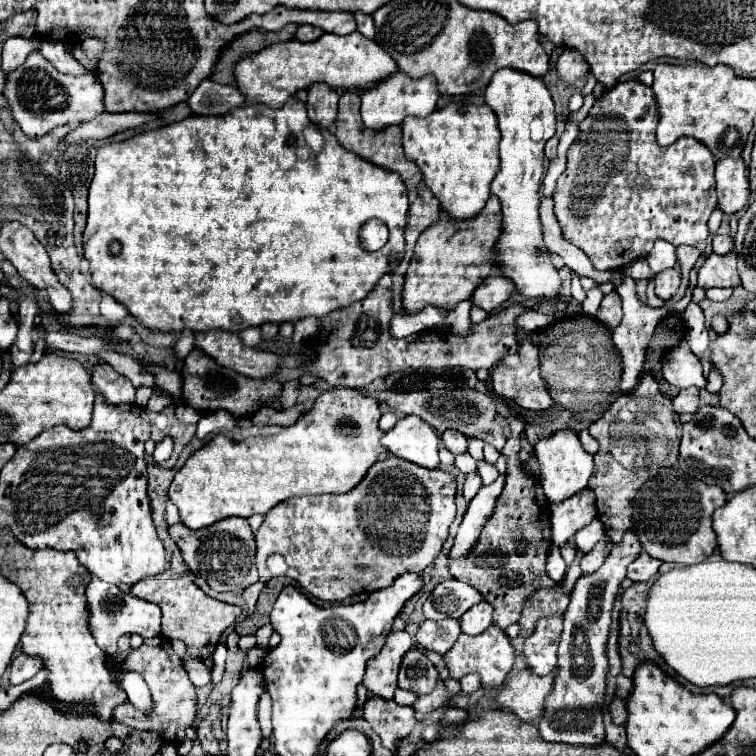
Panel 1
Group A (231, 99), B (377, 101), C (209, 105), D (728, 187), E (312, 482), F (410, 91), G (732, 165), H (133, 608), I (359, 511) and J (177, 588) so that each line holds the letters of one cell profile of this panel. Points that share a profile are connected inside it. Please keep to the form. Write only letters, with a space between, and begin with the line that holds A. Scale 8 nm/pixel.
A C
B F
D G
E
H
I
J

